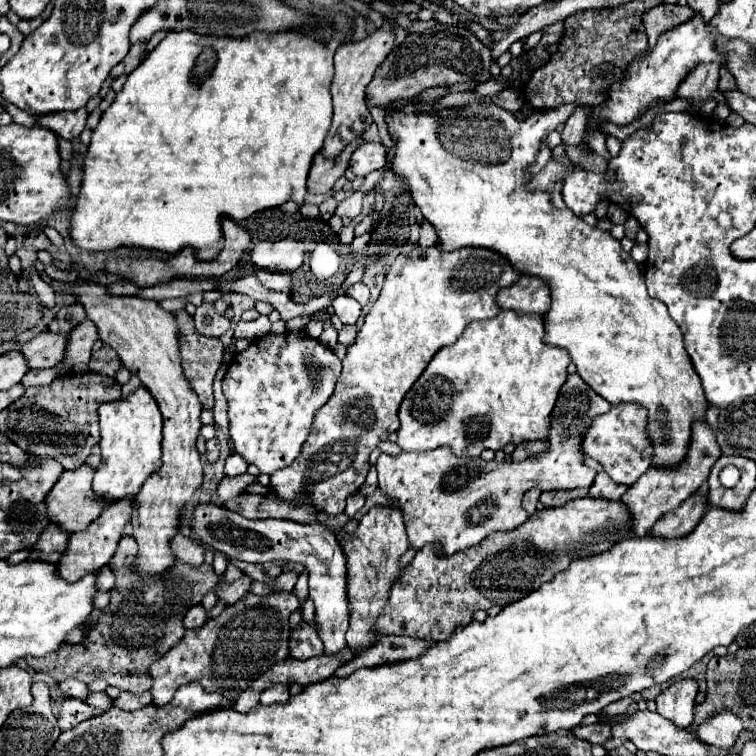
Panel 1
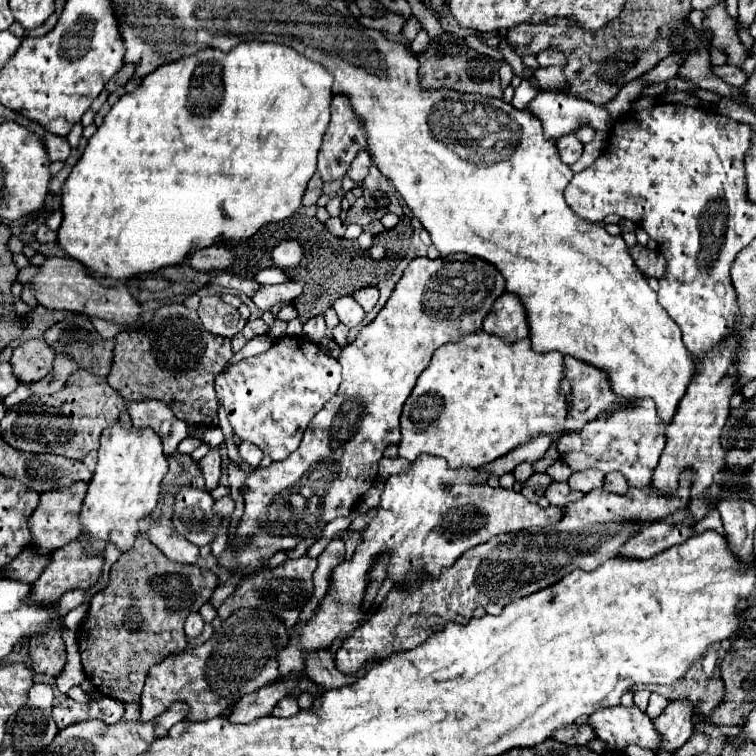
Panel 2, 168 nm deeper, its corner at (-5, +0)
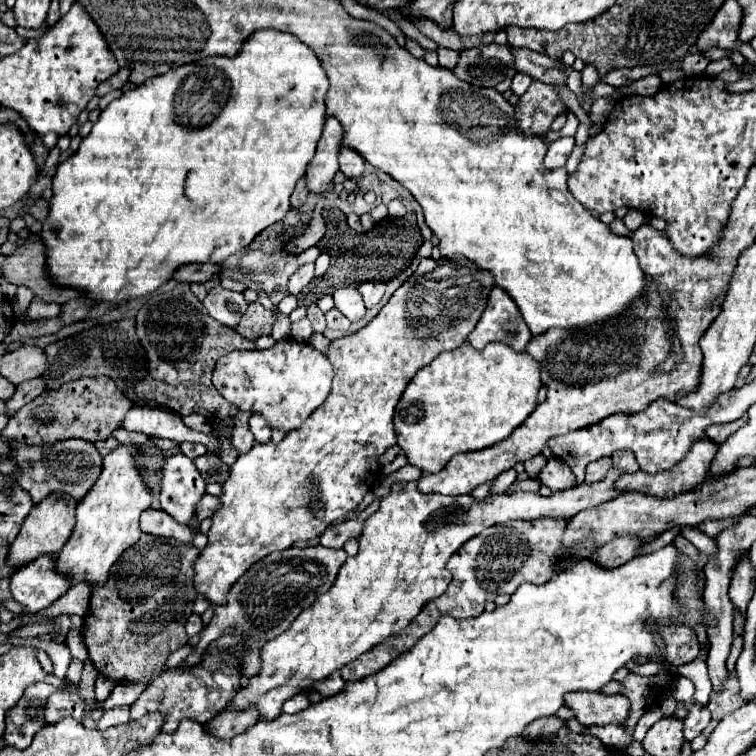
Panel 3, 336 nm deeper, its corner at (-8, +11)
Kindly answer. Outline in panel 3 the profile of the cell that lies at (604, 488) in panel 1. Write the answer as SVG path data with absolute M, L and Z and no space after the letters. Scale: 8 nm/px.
M623 450L623 452L615 452L613 456L613 468L621 470L623 474L631 474L631 472L637 472L639 470L639 464L635 460L635 454Z

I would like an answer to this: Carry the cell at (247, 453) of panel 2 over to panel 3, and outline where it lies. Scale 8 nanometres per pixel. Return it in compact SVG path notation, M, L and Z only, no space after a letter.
M251 416L249 418L249 430L253 432L255 442L267 444L271 440L271 428L269 428L269 424L261 416Z

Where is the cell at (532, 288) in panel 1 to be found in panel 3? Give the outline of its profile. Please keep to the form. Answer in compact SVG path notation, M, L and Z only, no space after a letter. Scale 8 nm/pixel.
M493 288L487 308L469 336L469 344L483 348L487 342L505 342L523 352L531 338L527 324L521 324L521 312L513 298L503 288Z

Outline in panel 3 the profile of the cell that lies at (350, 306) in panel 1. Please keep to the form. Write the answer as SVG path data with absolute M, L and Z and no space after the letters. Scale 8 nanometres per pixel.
M355 286L335 290L333 300L335 300L335 308L341 314L345 314L351 322L357 322L357 320L363 318L365 304L363 304L363 298L361 298L361 294L359 294L359 290Z

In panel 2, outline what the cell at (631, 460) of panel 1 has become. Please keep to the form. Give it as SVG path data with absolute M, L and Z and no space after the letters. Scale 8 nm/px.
M638 399L636 405L588 423L580 435L564 435L556 447L560 459L572 471L622 471L628 477L630 487L648 487L652 483L652 471L656 469L664 449L664 421L658 417L652 399Z

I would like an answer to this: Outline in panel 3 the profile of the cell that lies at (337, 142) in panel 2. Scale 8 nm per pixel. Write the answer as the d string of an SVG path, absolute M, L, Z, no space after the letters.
M329 116L323 136L317 144L315 158L307 168L309 192L325 192L339 170L339 148L343 140L343 126L335 116Z

